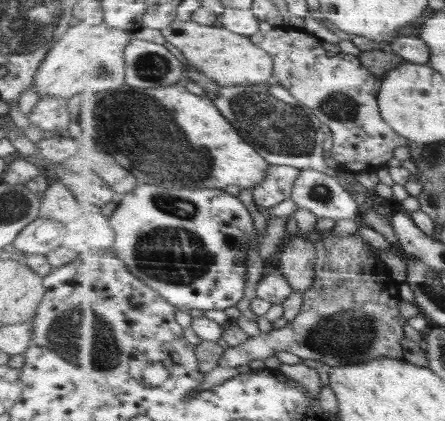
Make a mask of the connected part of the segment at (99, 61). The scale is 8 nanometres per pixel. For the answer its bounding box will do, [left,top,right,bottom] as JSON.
[33,22,135,100]

